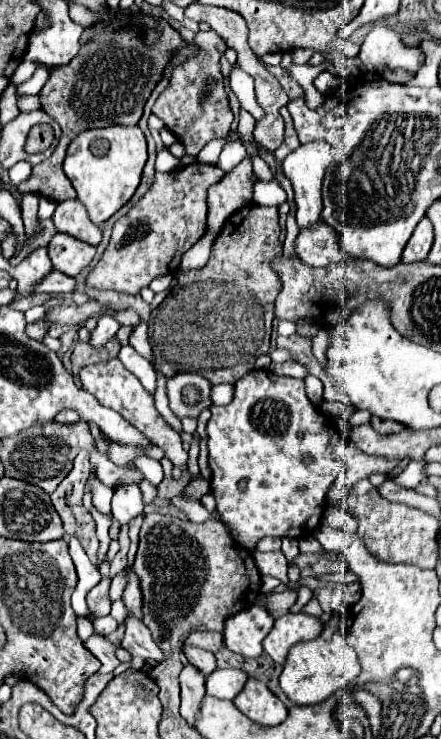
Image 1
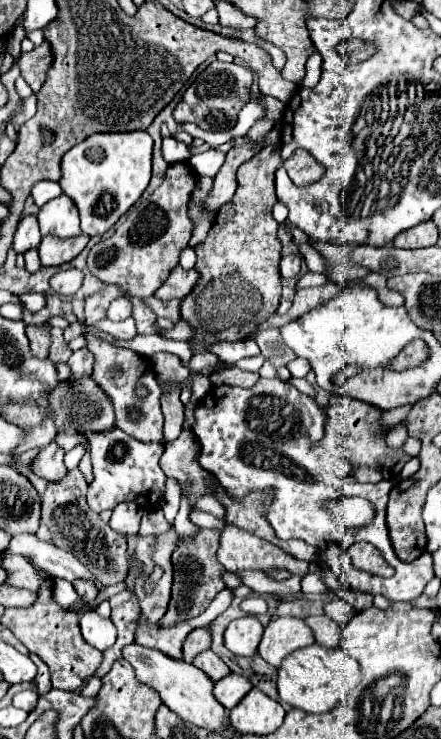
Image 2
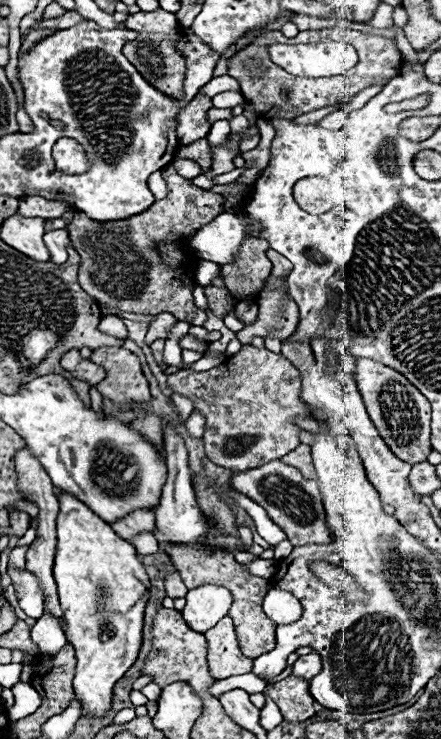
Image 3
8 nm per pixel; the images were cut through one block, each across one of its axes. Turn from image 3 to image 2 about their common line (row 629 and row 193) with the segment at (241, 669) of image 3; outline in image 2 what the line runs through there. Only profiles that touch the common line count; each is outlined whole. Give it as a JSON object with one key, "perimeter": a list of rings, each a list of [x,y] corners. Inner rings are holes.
{"perimeter":[[[230,152],[220,168],[220,172],[214,176],[214,190],[210,194],[210,206],[218,210],[222,204],[226,204],[234,192],[236,192],[236,170],[240,164],[250,160],[252,154],[244,152]]]}

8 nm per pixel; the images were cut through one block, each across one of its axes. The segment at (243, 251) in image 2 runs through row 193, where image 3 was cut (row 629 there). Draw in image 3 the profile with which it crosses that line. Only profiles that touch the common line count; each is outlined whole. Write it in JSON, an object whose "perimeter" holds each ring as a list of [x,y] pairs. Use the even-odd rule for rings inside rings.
{"perimeter":[[[166,542],[166,544],[160,544],[160,548],[170,554],[172,564],[178,568],[178,572],[188,588],[216,584],[216,586],[226,586],[232,592],[234,602],[230,606],[228,616],[234,620],[238,644],[240,644],[240,650],[246,658],[258,658],[258,654],[270,652],[272,648],[275,648],[276,624],[262,612],[262,600],[264,600],[268,586],[270,586],[270,582],[266,578],[258,578],[258,576],[248,574],[244,570],[244,566],[238,564],[234,560],[234,554],[228,550],[214,550],[214,548],[208,550],[204,544],[198,544],[198,542],[194,542],[194,544]]]}

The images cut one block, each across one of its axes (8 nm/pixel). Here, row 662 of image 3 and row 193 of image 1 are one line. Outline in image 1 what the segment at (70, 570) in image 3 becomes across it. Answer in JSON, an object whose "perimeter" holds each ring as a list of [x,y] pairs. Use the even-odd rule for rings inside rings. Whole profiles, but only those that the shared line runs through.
{"perimeter":[[[108,126],[86,130],[74,138],[64,160],[64,174],[70,178],[78,200],[86,206],[94,224],[106,222],[132,198],[140,184],[146,158],[146,138],[138,126]]]}

